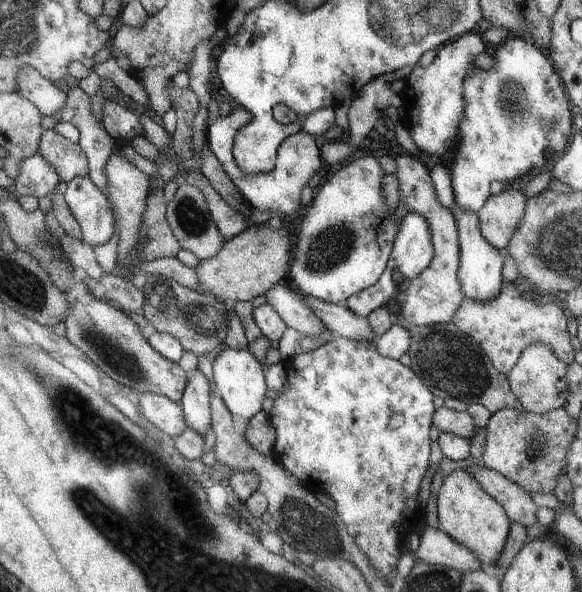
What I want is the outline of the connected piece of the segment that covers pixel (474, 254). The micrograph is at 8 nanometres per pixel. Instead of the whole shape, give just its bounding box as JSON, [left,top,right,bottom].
[453,201,503,301]

